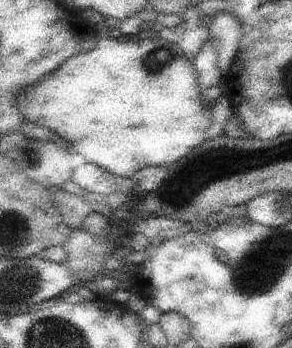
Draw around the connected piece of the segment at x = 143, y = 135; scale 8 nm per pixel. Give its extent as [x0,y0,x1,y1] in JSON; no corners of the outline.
[17,37,211,178]

